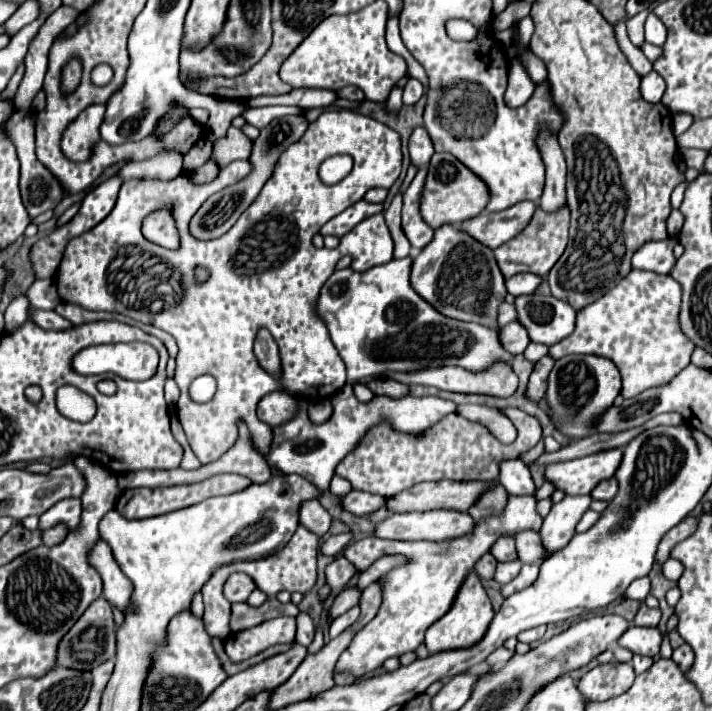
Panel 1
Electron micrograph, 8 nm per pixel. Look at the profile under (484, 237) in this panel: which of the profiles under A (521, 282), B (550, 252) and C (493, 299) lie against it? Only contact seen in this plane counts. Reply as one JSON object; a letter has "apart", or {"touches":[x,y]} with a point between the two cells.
{"A":"apart","B":{"touches":[518,233]},"C":{"touches":[474,238]}}

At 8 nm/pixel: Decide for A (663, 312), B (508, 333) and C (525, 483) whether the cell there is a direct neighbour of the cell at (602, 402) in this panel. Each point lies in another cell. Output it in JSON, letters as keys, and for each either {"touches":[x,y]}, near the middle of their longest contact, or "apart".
{"A":{"touches":[600,356]},"B":"apart","C":"apart"}

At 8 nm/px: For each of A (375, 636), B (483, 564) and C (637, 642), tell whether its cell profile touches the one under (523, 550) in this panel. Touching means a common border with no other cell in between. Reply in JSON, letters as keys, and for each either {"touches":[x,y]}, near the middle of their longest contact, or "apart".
{"A":{"touches":[527,529]},"B":"apart","C":"apart"}

